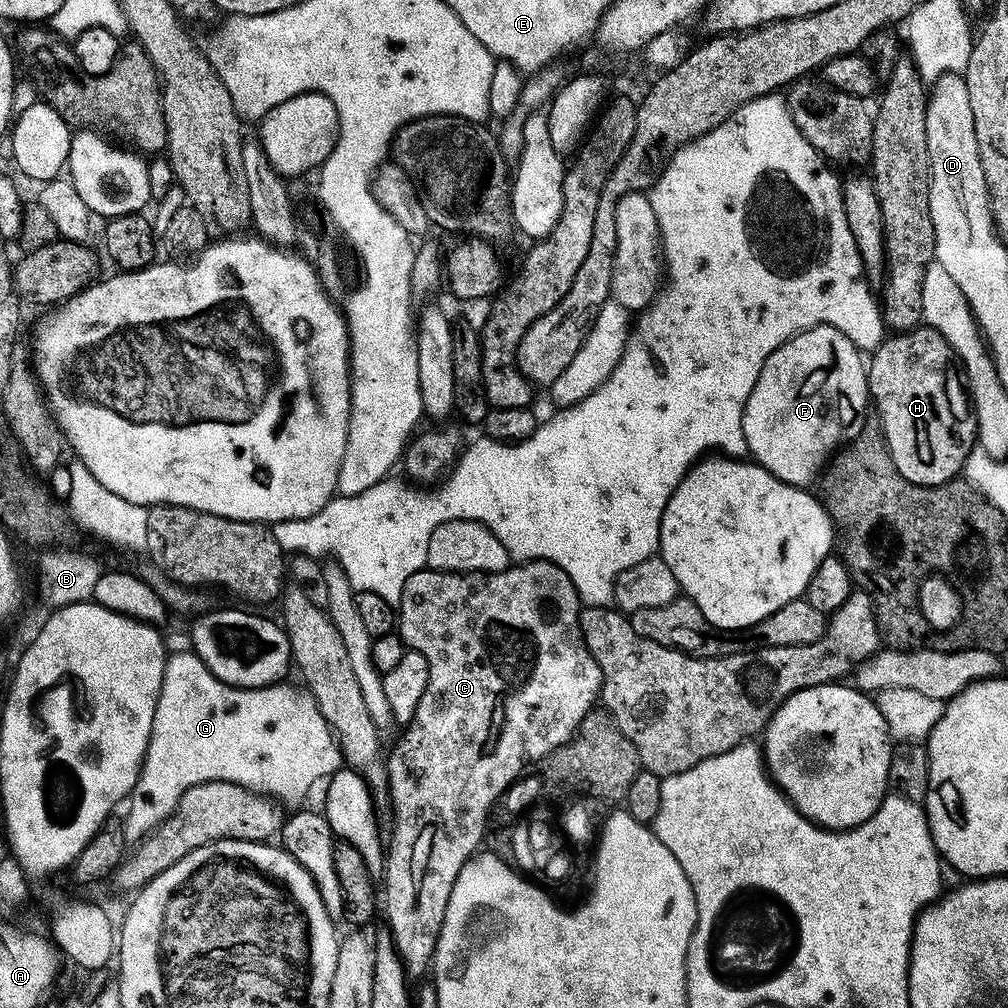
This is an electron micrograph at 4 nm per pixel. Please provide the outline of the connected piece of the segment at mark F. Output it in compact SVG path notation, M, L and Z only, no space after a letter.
M820 324L816 328L808 328L804 332L799 332L797 336L791 336L785 344L778 346L778 350L771 352L762 366L762 374L758 374L758 382L754 382L754 390L750 390L750 398L746 398L746 410L742 414L742 430L746 434L746 442L748 443L748 451L751 459L755 463L762 465L770 474L774 474L779 480L787 484L808 486L808 483L812 479L815 481L821 475L825 465L829 463L833 453L841 446L851 442L862 430L864 423L866 423L864 411L867 408L869 411L870 408L868 374L865 357L862 358L860 356L863 356L861 349L856 348L854 342L850 342L850 338L846 338L846 334L842 334L842 330L838 330L829 324Z

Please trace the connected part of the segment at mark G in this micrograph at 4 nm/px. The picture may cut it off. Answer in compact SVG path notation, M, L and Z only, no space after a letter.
M185 650L173 656L171 653L164 662L162 690L154 710L154 726L144 765L127 801L128 813L122 819L125 841L143 840L178 806L182 794L199 784L215 780L241 784L251 792L288 805L298 803L308 788L339 769L342 764L340 747L336 745L328 723L310 693L297 688L287 688L284 682L266 688L235 688L214 678L195 652Z

